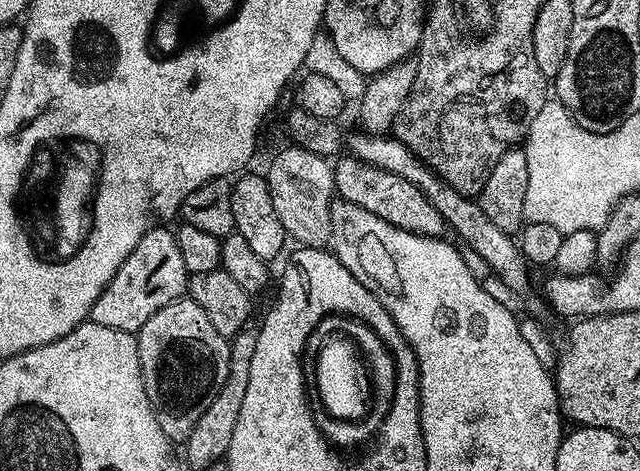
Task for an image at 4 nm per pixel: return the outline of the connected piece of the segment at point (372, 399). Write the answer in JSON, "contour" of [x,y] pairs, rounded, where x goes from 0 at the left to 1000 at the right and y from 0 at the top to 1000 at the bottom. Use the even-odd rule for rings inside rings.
{"contour":[[[522,669],[505,675],[477,730],[477,749],[483,798],[480,847],[495,847],[495,860],[486,873],[505,868],[508,885],[514,885],[517,894],[548,902],[570,898],[586,873],[586,860],[592,873],[589,809],[602,813],[598,822],[605,839],[614,839],[617,830],[620,788],[614,756],[591,726],[586,703],[550,673]]]}

